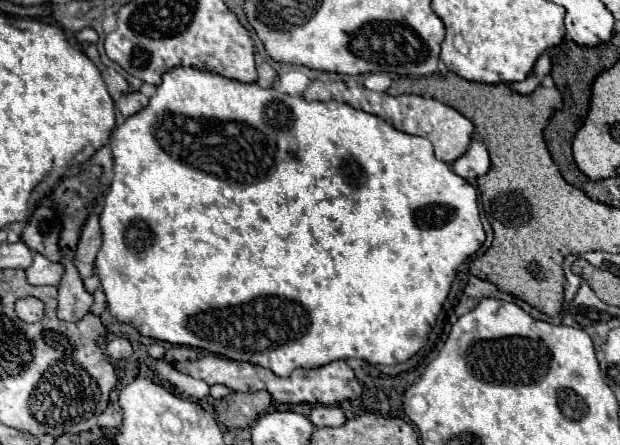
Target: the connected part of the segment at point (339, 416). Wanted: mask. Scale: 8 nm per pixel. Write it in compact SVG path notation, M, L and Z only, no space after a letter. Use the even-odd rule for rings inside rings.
M315 406L309 414L309 420L315 426L341 426L345 424L345 412L339 406Z

